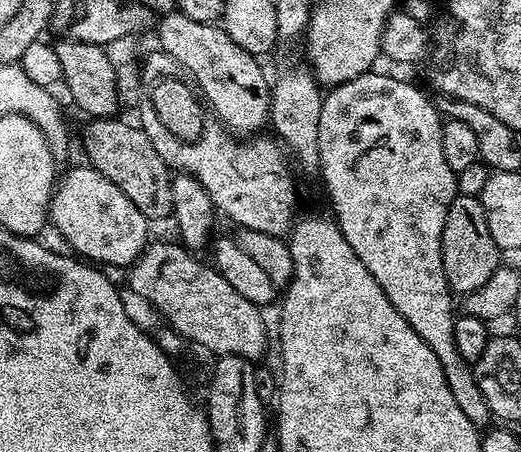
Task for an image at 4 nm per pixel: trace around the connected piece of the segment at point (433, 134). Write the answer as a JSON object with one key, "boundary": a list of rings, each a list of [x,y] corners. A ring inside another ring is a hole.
{"boundary":[[[366,73],[346,83],[338,83],[330,90],[333,91],[330,95],[328,92],[322,98],[321,112],[319,113],[319,161],[321,162],[319,179],[325,182],[325,191],[329,194],[330,201],[333,202],[334,212],[332,211],[332,214],[335,216],[337,228],[340,229],[347,245],[351,245],[351,249],[355,249],[359,261],[363,261],[363,265],[367,265],[371,277],[375,277],[375,281],[379,281],[379,289],[383,289],[383,293],[387,293],[387,301],[391,301],[391,305],[395,305],[395,309],[399,309],[399,313],[403,313],[407,325],[411,325],[411,329],[415,329],[415,333],[419,333],[419,337],[423,337],[423,341],[427,341],[427,345],[431,345],[435,357],[439,357],[439,365],[443,365],[443,373],[447,377],[447,389],[451,389],[451,394],[454,395],[459,409],[463,409],[467,421],[471,421],[478,429],[485,429],[491,423],[489,406],[475,381],[471,364],[463,361],[459,349],[455,346],[455,333],[453,332],[455,318],[453,299],[455,300],[455,295],[454,292],[450,291],[449,282],[443,273],[443,257],[441,256],[443,221],[447,221],[447,209],[454,197],[458,195],[457,176],[451,169],[451,165],[447,165],[446,159],[443,158],[443,137],[441,136],[443,116],[438,111],[436,102],[432,98],[429,100],[415,84],[404,83],[401,79],[392,79],[389,75],[377,74]]]}

